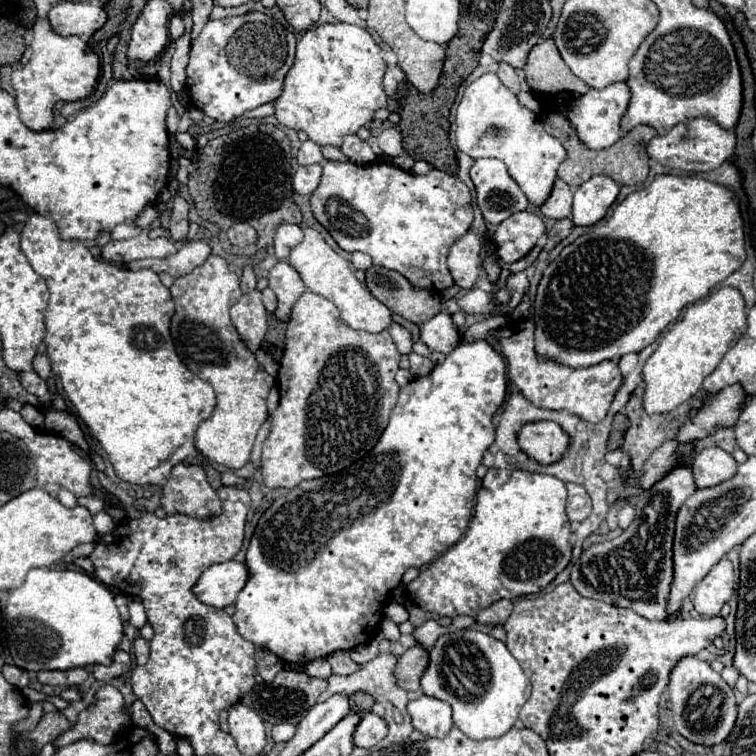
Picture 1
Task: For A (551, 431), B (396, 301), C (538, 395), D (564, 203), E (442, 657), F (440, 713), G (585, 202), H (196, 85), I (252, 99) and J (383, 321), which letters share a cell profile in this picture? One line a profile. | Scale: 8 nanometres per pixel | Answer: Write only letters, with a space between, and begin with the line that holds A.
A
B
C
D
E
F
G
H I
J

